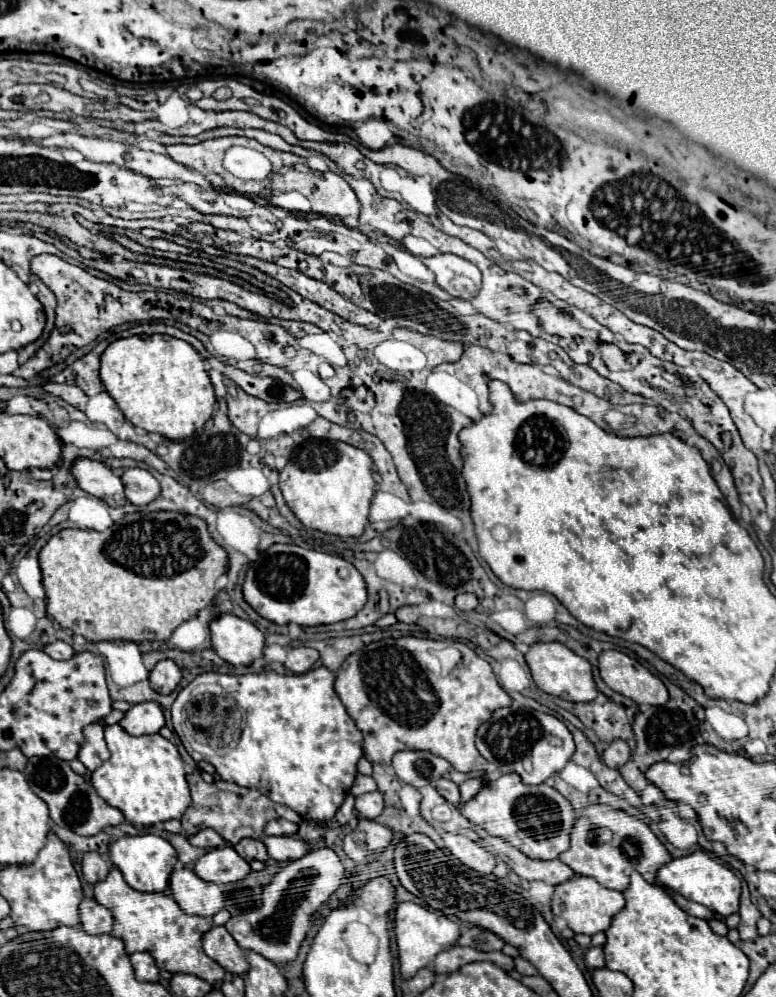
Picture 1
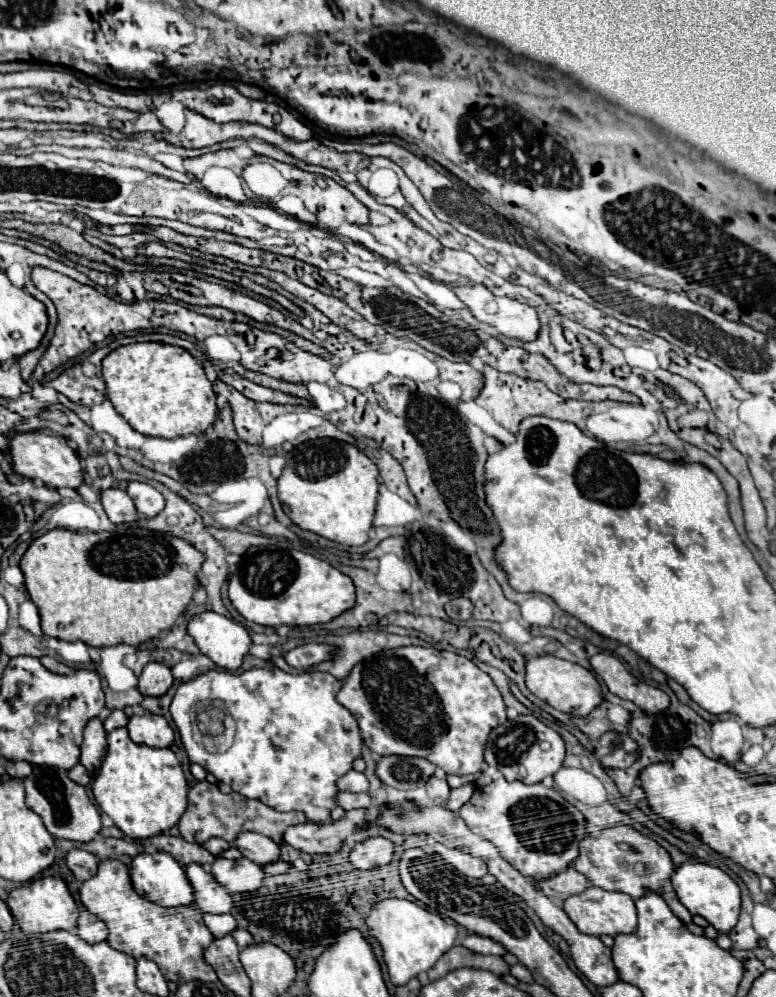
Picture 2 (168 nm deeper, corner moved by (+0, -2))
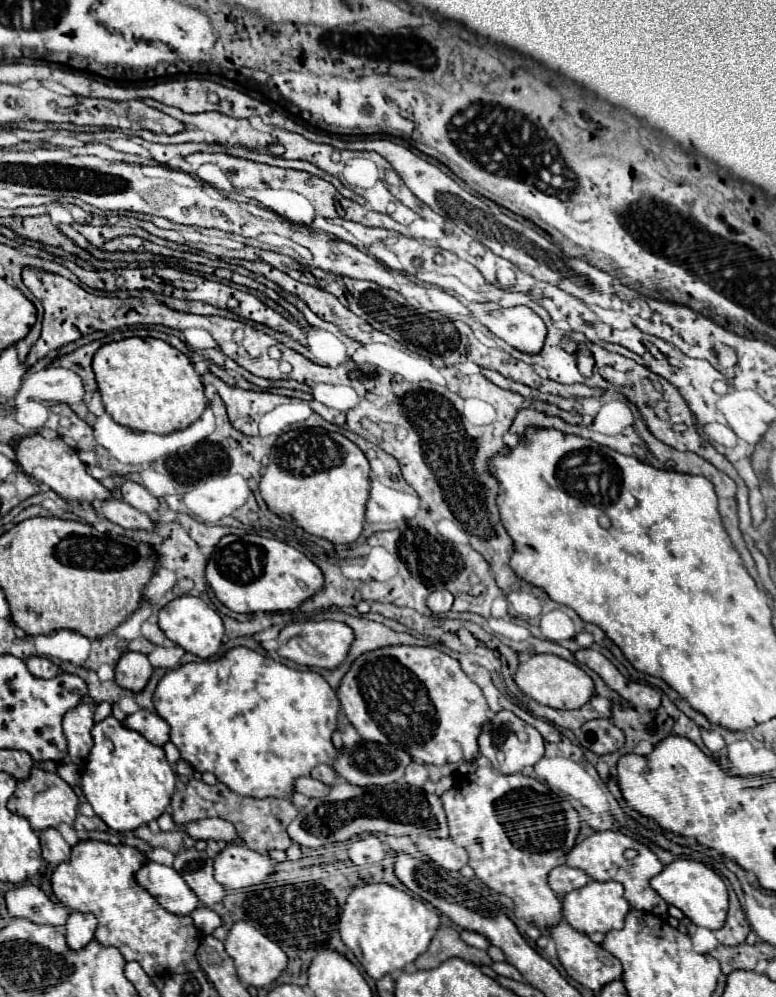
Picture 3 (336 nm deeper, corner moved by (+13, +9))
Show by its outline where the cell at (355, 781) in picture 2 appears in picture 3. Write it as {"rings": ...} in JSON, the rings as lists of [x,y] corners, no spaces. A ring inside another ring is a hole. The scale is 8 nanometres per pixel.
{"rings":[[[317,765],[313,771],[311,771],[311,777],[313,779],[319,779],[327,785],[333,785],[335,781],[339,781],[341,777],[335,773],[335,769],[331,769],[331,765]]]}

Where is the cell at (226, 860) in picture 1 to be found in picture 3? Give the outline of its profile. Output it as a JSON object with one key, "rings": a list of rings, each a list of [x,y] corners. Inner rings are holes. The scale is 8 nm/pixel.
{"rings":[[[229,843],[213,859],[215,863],[215,881],[227,889],[243,889],[259,885],[273,871],[273,861],[263,855],[247,849],[245,845]]]}

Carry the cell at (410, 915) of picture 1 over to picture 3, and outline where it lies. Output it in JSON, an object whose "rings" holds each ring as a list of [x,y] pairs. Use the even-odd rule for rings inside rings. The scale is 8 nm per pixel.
{"rings":[[[373,883],[355,887],[347,897],[339,919],[339,933],[343,943],[355,953],[369,977],[381,979],[387,973],[401,971],[407,963],[415,961],[427,951],[433,935],[439,929],[439,913],[406,891],[387,883]]]}

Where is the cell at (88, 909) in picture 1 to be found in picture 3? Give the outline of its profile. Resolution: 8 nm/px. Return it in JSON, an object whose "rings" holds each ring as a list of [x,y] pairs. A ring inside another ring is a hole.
{"rings":[[[71,911],[67,925],[65,925],[65,935],[67,935],[67,945],[71,949],[83,949],[95,933],[97,927],[97,919],[89,913],[79,913],[79,911]]]}

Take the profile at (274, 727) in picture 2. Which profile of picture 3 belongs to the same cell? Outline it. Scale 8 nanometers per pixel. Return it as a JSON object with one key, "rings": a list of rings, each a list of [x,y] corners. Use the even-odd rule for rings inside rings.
{"rings":[[[235,647],[231,651],[227,651],[223,657],[219,659],[209,659],[209,661],[195,661],[195,663],[185,663],[177,669],[171,669],[163,675],[163,679],[159,681],[157,689],[155,689],[155,697],[153,697],[153,703],[155,703],[155,709],[157,709],[157,715],[163,717],[169,727],[171,727],[171,733],[169,733],[169,739],[171,743],[175,743],[175,747],[179,749],[181,757],[185,761],[189,761],[197,771],[205,773],[213,773],[217,777],[217,781],[225,783],[231,791],[243,795],[243,797],[255,797],[255,799],[263,799],[263,797],[283,797],[283,799],[291,799],[291,795],[295,793],[295,781],[299,777],[309,777],[311,775],[311,769],[315,765],[321,765],[321,763],[333,763],[335,757],[337,757],[337,749],[333,747],[333,741],[331,741],[331,735],[335,733],[337,729],[337,715],[339,715],[339,709],[341,709],[341,703],[335,695],[335,691],[331,689],[331,685],[315,671],[311,669],[291,669],[291,667],[285,667],[283,663],[277,663],[269,657],[263,657],[259,653],[255,653],[253,649],[247,649],[247,647]]]}

